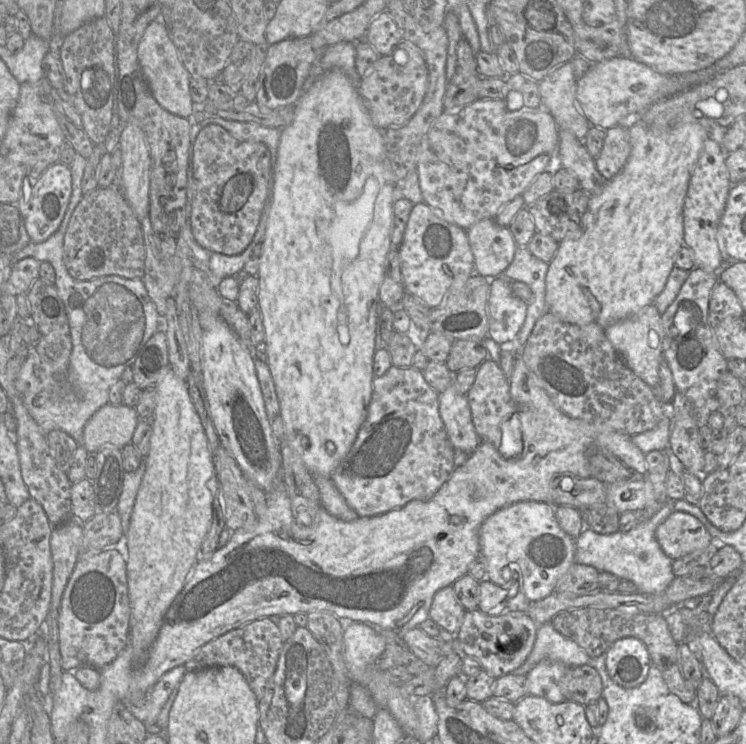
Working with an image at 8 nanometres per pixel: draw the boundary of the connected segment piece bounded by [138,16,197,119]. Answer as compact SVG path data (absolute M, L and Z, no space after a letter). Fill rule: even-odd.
M162 17L152 21L145 29L138 45L138 63L148 87L158 104L168 112L193 119L197 107L190 94L191 75L181 62L177 48L172 41Z

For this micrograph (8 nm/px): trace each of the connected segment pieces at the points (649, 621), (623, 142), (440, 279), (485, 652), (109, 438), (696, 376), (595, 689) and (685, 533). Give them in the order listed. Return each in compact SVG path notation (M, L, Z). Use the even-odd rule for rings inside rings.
M589 606L562 611L554 616L551 623L559 633L576 642L592 658L605 653L620 638L628 636L638 638L646 646L652 664L661 672L669 691L683 703L695 704L697 689L682 674L679 644L673 639L663 614L644 613L632 606L617 608Z
M616 125L606 130L600 154L595 158L598 172L609 180L624 167L631 152L630 136L626 126Z
M424 202L413 205L399 256L406 294L416 296L431 309L441 306L451 292L461 289L475 273L467 231L445 221Z
M479 609L466 610L463 623L454 638L463 655L478 659L482 668L494 678L512 673L530 654L538 625L526 613L489 616Z
M108 403L86 422L82 445L90 454L107 444L123 448L131 442L138 421L135 407Z
M699 267L689 271L689 276L682 285L677 297L661 315L663 328L663 358L668 364L676 391L682 393L695 406L702 406L706 400L715 397L718 380L727 370L727 359L722 355L708 321L710 295L718 283L717 273L708 273Z
M589 665L571 666L560 680L565 701L586 705L602 697L603 684L597 670Z
M673 511L656 529L655 538L670 559L677 559L712 542L706 527L693 515Z

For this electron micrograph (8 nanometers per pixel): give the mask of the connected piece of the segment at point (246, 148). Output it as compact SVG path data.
M217 124L203 128L194 146L194 197L190 220L196 242L210 252L241 254L254 238L271 186L271 154L265 144L239 141Z

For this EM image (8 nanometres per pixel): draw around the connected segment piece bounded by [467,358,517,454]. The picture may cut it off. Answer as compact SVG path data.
M487 358L477 368L476 379L467 393L467 399L480 441L491 443L500 454L502 425L517 412L517 407L511 398L510 381L505 377L499 363Z

